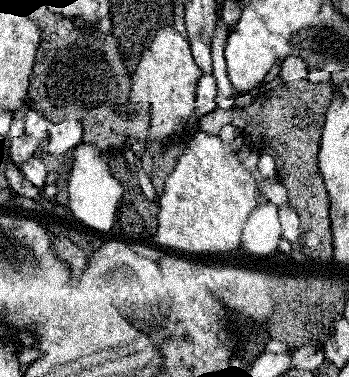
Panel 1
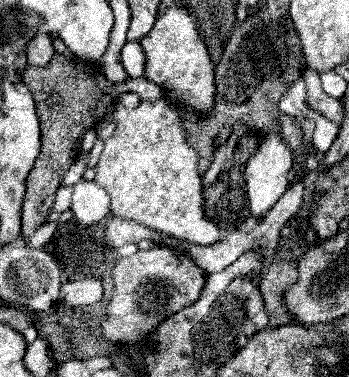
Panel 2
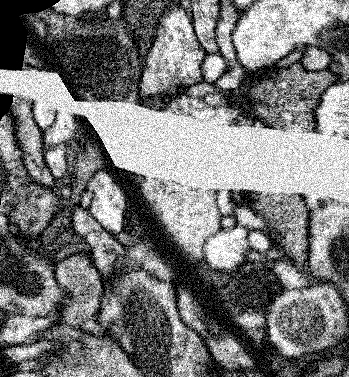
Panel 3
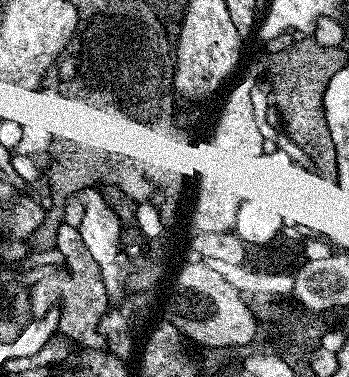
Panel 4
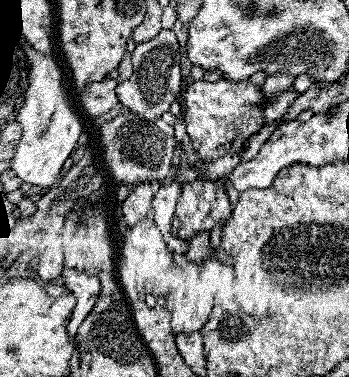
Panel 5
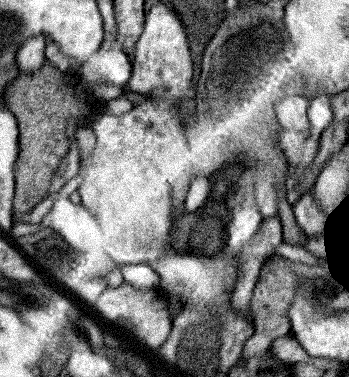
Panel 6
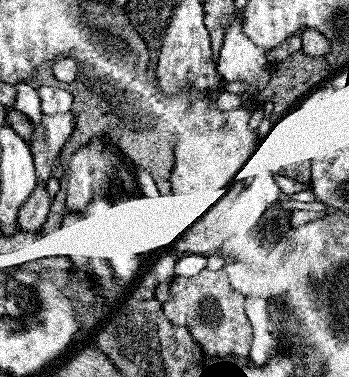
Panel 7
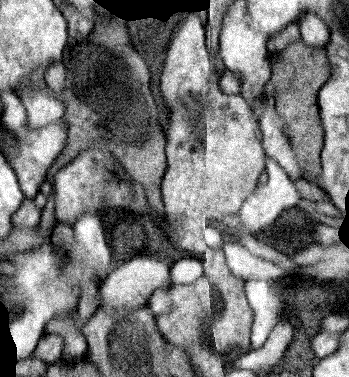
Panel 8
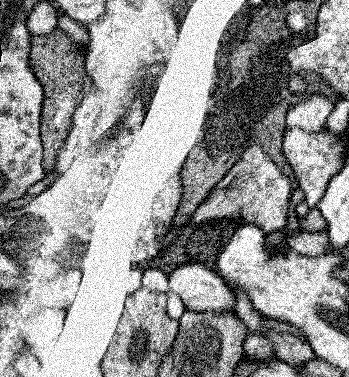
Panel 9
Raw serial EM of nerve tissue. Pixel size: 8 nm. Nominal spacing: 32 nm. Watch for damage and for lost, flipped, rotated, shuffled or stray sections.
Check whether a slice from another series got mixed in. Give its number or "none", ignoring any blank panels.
5

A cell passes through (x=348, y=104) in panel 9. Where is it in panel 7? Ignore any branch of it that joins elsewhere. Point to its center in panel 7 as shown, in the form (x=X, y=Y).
(x=29, y=101)

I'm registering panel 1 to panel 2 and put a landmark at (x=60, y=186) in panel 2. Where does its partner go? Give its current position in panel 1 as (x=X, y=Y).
(x=295, y=211)

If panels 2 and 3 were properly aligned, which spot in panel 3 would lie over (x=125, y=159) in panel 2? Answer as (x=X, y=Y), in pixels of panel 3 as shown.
(x=191, y=210)

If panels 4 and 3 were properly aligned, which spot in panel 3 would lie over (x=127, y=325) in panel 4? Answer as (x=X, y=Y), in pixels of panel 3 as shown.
(x=127, y=316)

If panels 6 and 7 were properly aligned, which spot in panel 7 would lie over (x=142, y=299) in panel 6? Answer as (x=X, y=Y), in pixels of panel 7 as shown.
(x=190, y=281)

